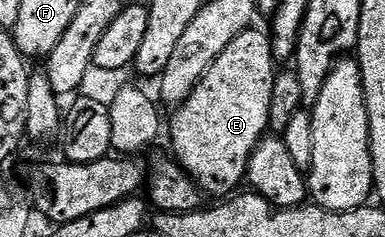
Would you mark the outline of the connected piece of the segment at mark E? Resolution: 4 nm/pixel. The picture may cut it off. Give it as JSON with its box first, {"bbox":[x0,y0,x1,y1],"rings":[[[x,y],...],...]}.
{"bbox":[173,27,277,198],"rings":[[[259,27],[247,29],[218,55],[192,94],[173,112],[175,160],[209,198],[231,198],[245,184],[252,152],[269,132],[270,91],[274,91],[277,72],[271,36]]]}

